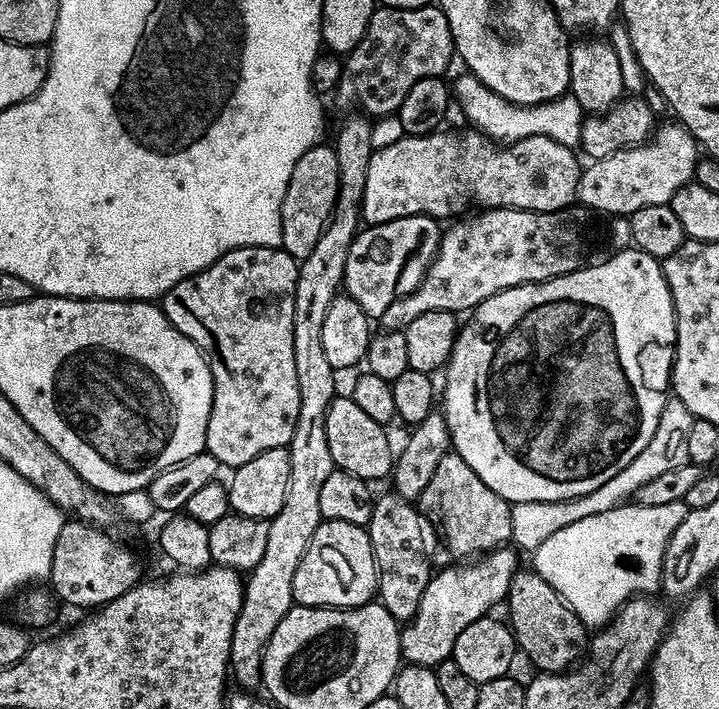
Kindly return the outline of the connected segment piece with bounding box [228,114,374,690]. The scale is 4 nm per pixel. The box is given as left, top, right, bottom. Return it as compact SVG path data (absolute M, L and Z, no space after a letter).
M362 114L352 116L340 128L340 133L336 136L336 144L334 143L334 151L336 153L336 161L338 162L338 170L336 171L336 181L340 184L338 186L338 194L336 195L336 206L332 210L332 219L324 226L324 233L318 238L318 242L314 242L314 250L310 250L310 254L305 260L299 261L300 269L298 270L298 282L294 290L294 370L298 374L298 386L300 387L300 413L296 419L296 429L292 435L291 444L287 445L288 457L290 458L290 474L288 475L288 489L286 490L286 498L282 502L282 510L277 516L271 517L268 520L268 533L266 534L266 550L262 554L260 561L250 569L249 580L244 584L244 601L240 607L240 612L236 615L234 622L234 630L230 638L230 650L228 651L228 663L230 665L230 672L236 675L236 680L241 684L241 689L256 690L261 687L262 681L260 678L260 671L262 670L262 658L264 657L264 647L270 642L270 638L274 634L274 630L278 630L278 622L282 622L282 618L286 618L286 614L294 607L292 598L292 583L294 582L294 570L298 570L298 562L302 562L305 550L308 549L308 544L312 541L312 535L316 532L316 527L322 522L320 514L320 495L322 494L322 482L326 482L326 478L334 471L332 463L332 455L330 454L330 446L326 442L326 426L324 419L328 413L328 408L332 405L333 400L337 399L338 392L336 392L336 376L338 376L337 369L330 366L330 362L326 362L326 354L322 350L322 322L326 322L326 314L337 303L336 291L341 291L344 274L346 272L346 258L350 258L350 246L354 242L356 233L362 224L362 217L360 215L360 207L362 206L362 198L364 197L364 187L366 186L366 170L370 170L370 158L373 154L372 146L372 124L369 119Z

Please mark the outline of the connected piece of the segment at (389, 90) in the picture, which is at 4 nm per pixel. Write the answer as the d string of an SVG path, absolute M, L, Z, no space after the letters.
M434 4L418 8L385 8L377 7L373 12L367 32L362 42L347 53L343 61L343 72L339 85L334 93L335 99L344 106L352 106L355 102L362 106L361 111L374 118L386 118L395 115L406 98L406 94L419 81L428 77L444 74L450 60L454 58L455 48L453 36L450 34L449 20L441 9Z

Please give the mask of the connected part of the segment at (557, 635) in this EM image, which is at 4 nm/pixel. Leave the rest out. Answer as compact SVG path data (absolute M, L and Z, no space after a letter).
M517 571L512 588L507 594L507 623L521 653L524 652L537 664L540 672L562 672L571 669L585 655L590 636L584 621L573 612L564 599L535 571Z

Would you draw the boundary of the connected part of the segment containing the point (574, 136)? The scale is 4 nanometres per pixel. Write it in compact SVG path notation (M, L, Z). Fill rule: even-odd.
M463 75L457 78L456 88L454 84L455 103L456 100L460 103L465 118L472 123L469 125L497 145L515 144L531 136L545 136L571 149L579 145L580 127L584 125L586 113L582 106L578 106L578 98L565 94L549 104L512 104L491 92L477 76Z

